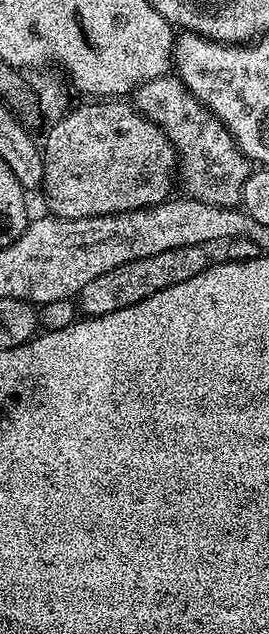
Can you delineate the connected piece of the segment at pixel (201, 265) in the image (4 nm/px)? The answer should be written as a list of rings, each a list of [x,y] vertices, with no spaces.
[[[202,246],[164,250],[164,254],[152,254],[152,258],[133,260],[124,266],[116,266],[116,270],[108,270],[108,274],[100,274],[100,278],[92,278],[92,282],[80,289],[76,297],[81,315],[89,318],[112,314],[116,310],[136,306],[136,302],[144,302],[144,298],[160,290],[168,290],[168,286],[176,286],[176,282],[188,282],[188,278],[196,278],[196,274],[208,266],[206,252],[207,249]]]

